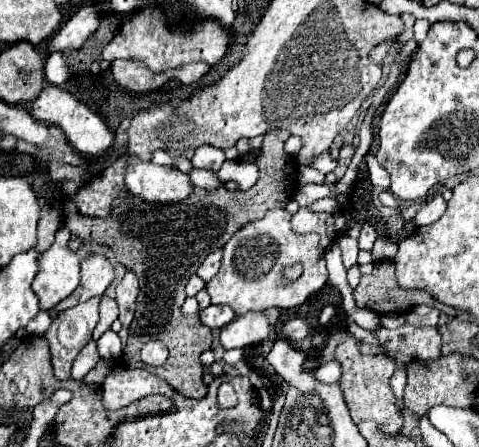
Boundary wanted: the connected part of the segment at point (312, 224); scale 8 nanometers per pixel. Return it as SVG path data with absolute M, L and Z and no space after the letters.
M299 209L293 215L291 225L299 233L319 233L323 249L327 249L335 237L333 213L315 213L311 209Z

